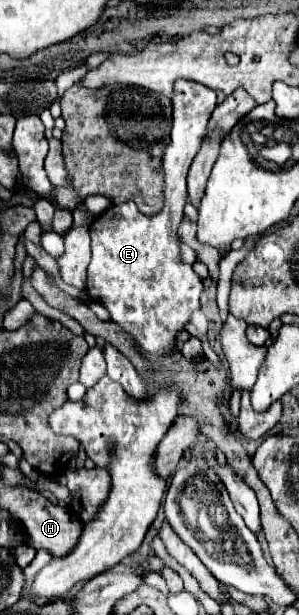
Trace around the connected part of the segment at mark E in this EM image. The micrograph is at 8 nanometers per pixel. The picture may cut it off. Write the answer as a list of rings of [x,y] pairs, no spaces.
[[[178,79],[174,83],[172,105],[172,141],[162,165],[166,173],[164,209],[154,217],[146,217],[132,201],[126,201],[112,205],[90,223],[92,261],[88,265],[86,291],[90,299],[110,311],[114,323],[138,341],[140,353],[148,361],[160,361],[176,349],[174,335],[184,329],[190,315],[200,307],[202,293],[202,281],[192,271],[192,265],[180,261],[178,225],[184,215],[184,203],[188,201],[188,169],[206,135],[206,125],[216,107],[216,91],[194,81]]]

